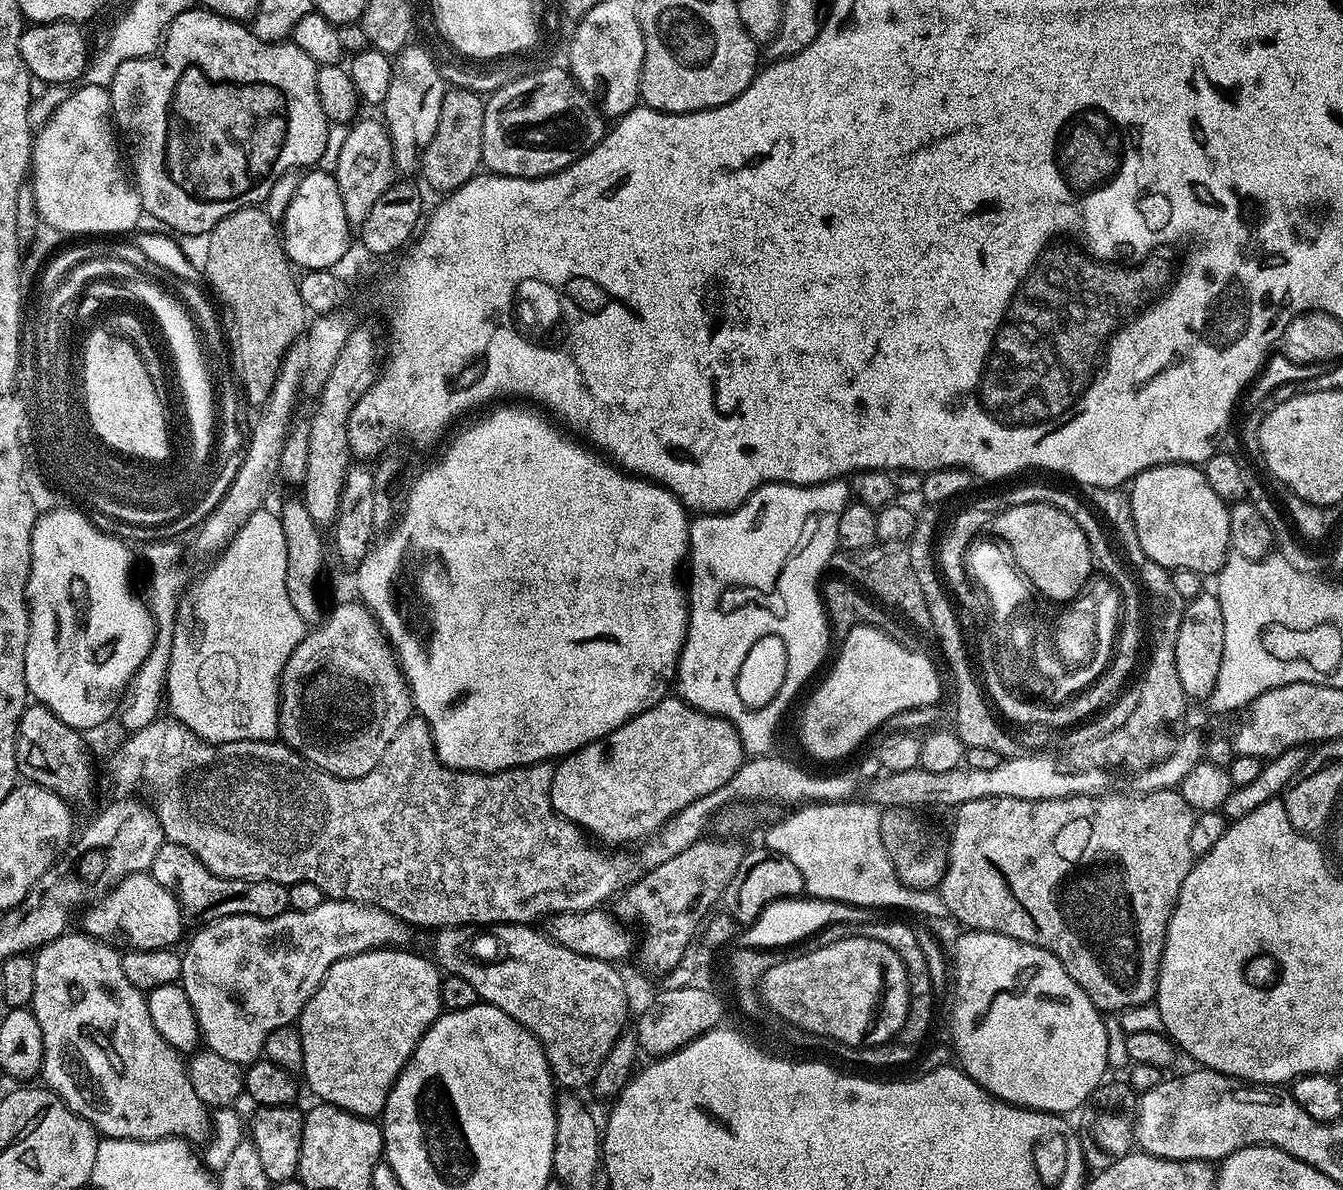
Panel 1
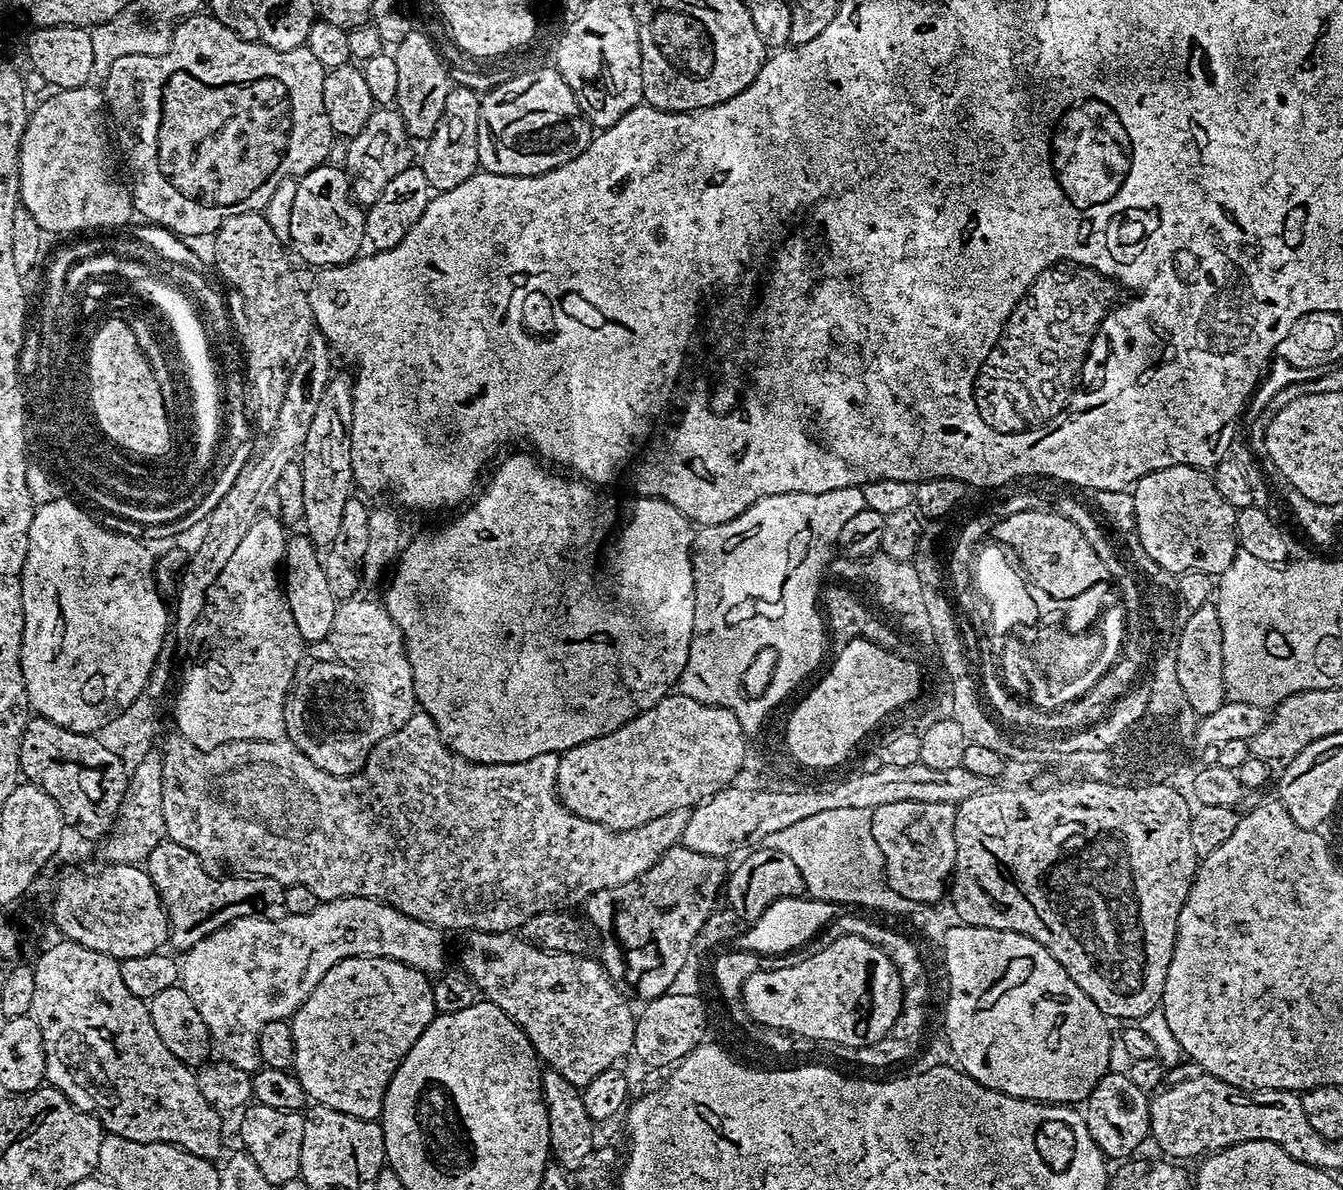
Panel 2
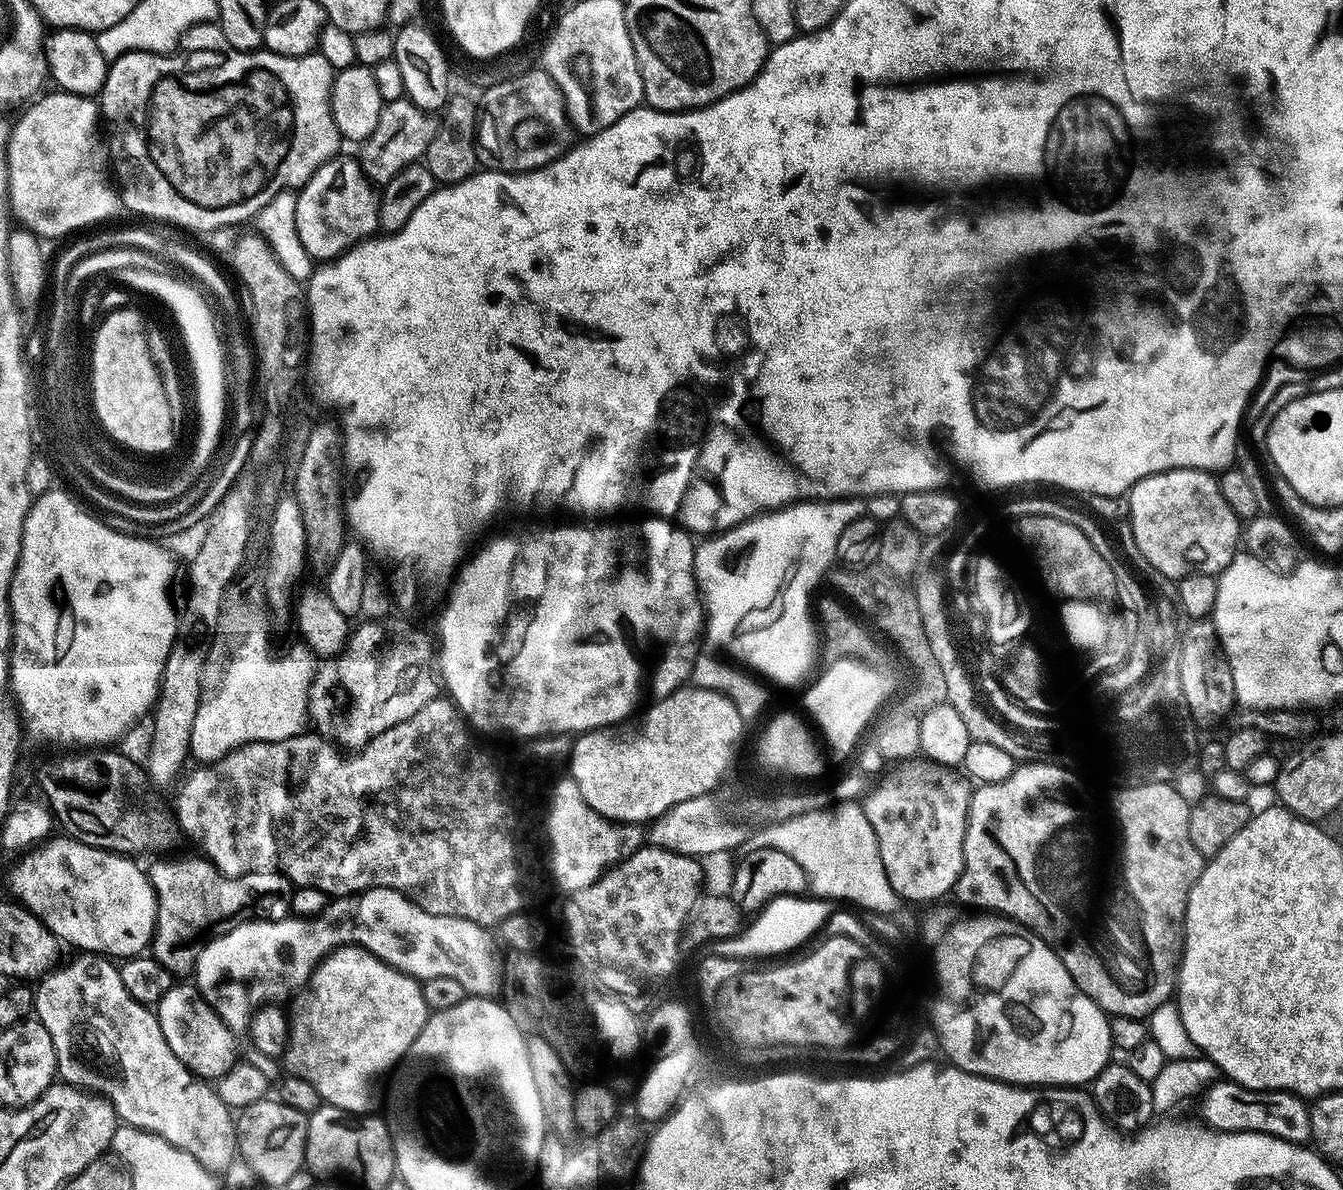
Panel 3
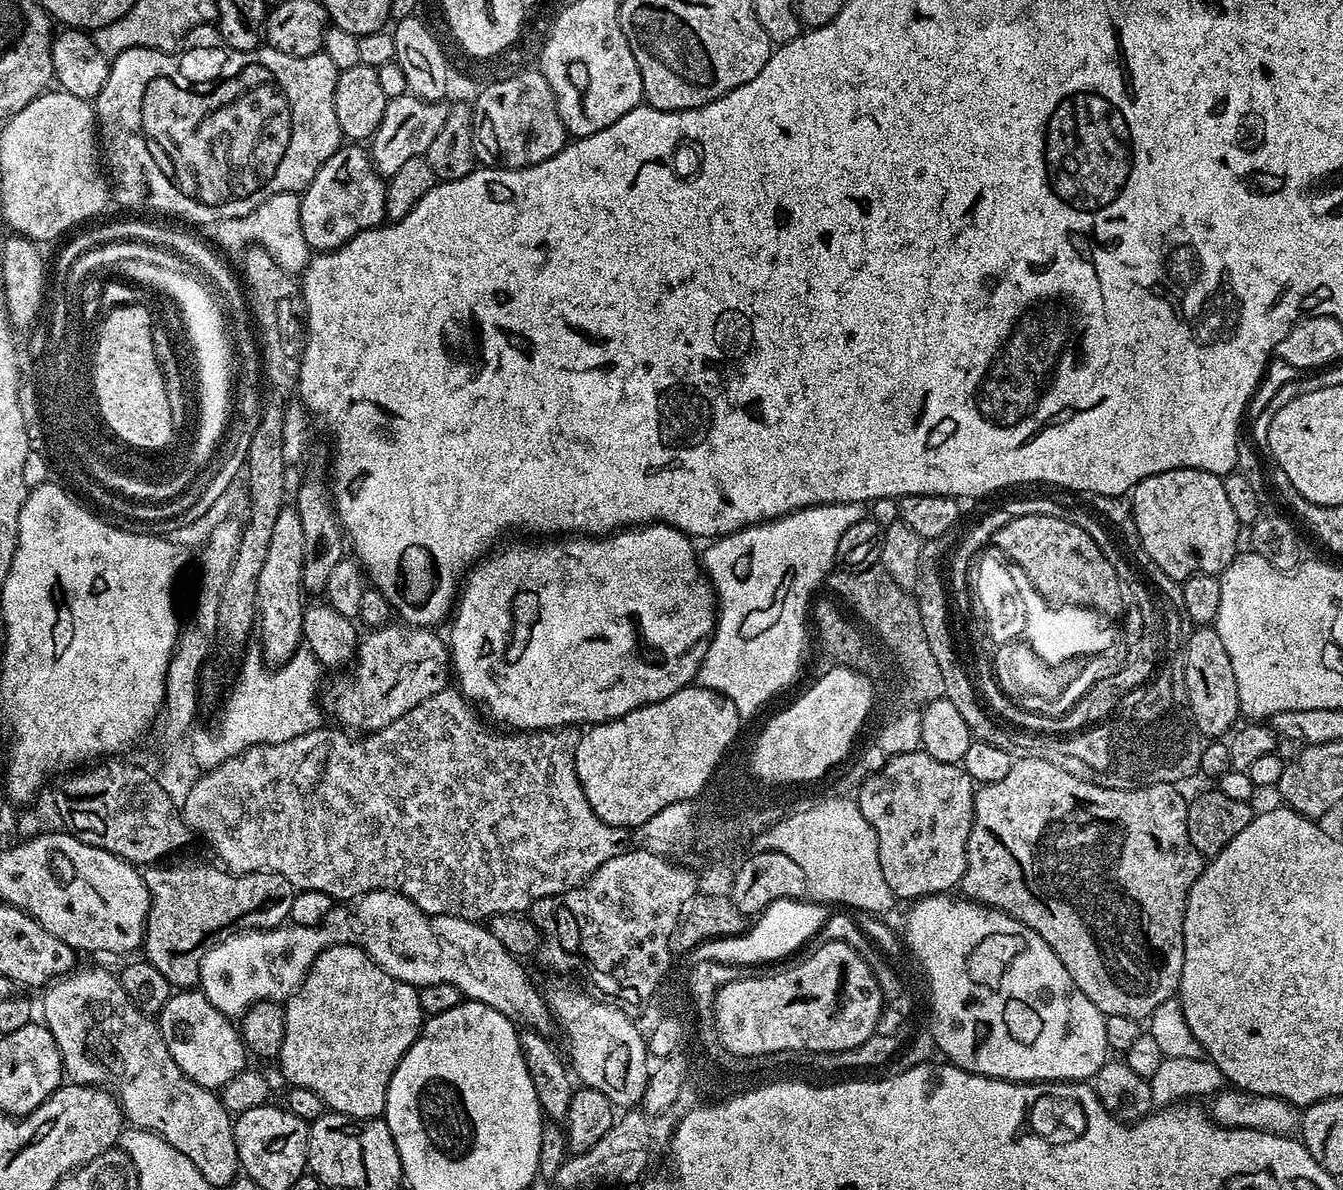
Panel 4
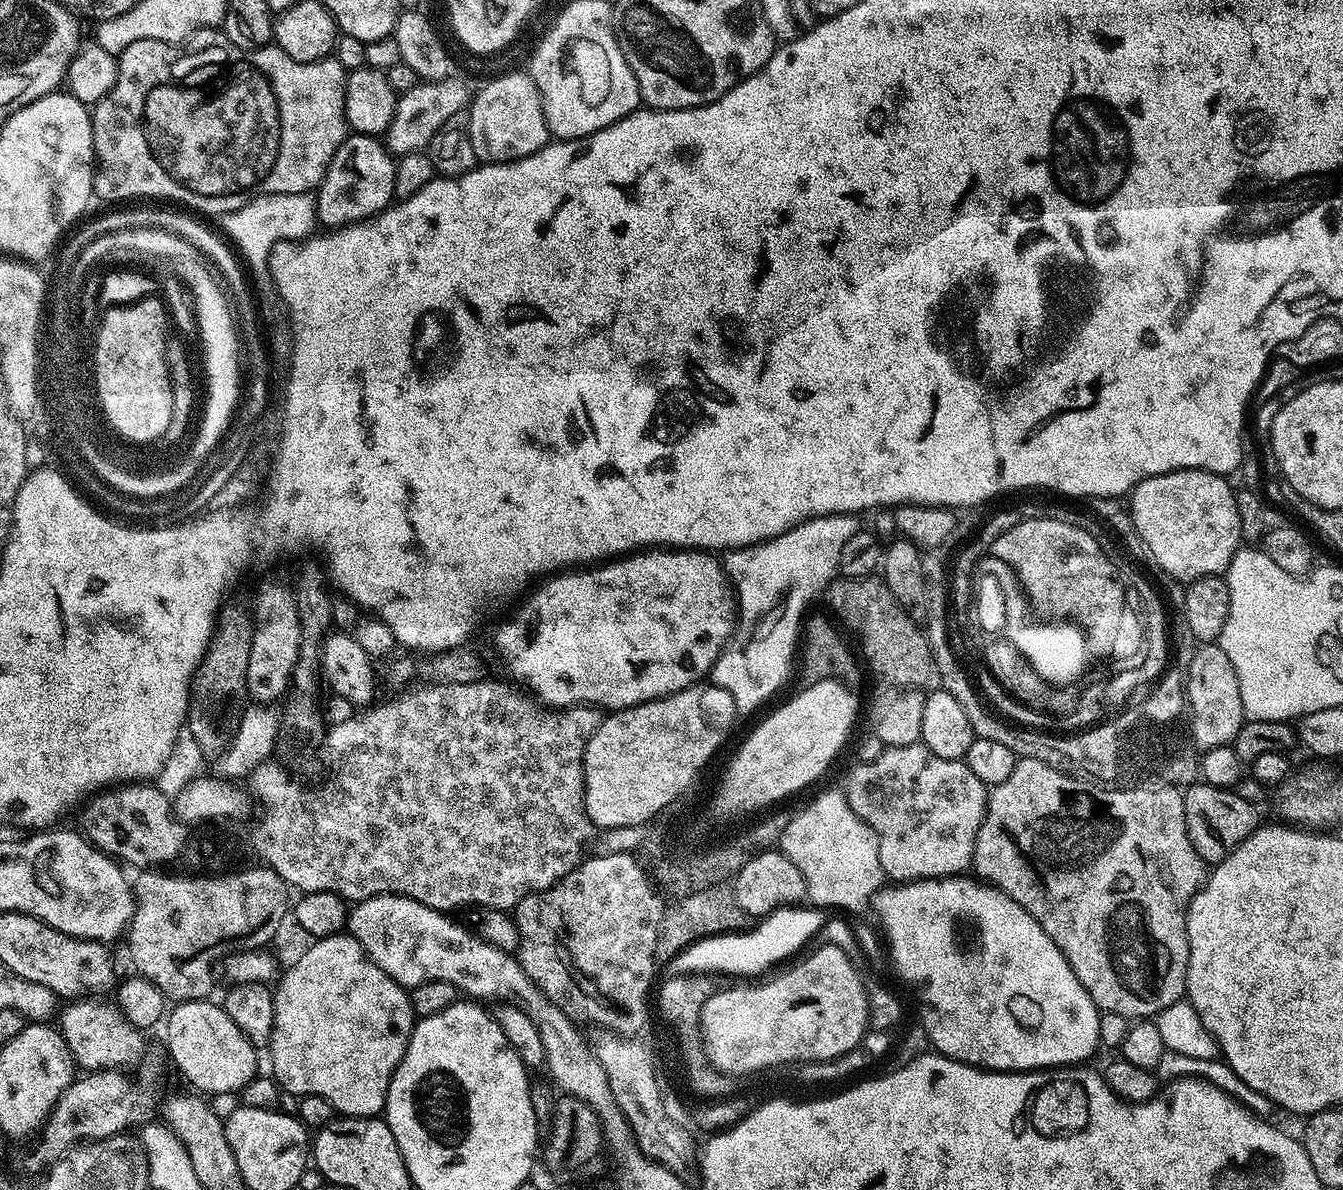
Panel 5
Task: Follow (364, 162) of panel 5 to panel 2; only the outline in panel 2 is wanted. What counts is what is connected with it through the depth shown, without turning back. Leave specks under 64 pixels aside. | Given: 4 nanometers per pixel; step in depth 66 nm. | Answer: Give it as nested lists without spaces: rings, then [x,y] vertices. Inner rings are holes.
[[[325,162],[320,167],[310,170],[299,177],[294,194],[294,210],[290,210],[290,248],[297,252],[308,264],[313,264],[316,270],[327,270],[338,264],[349,264],[351,260],[361,255],[365,247],[364,238],[365,209],[356,203],[352,194],[352,181],[343,167],[335,168],[332,162]]]

